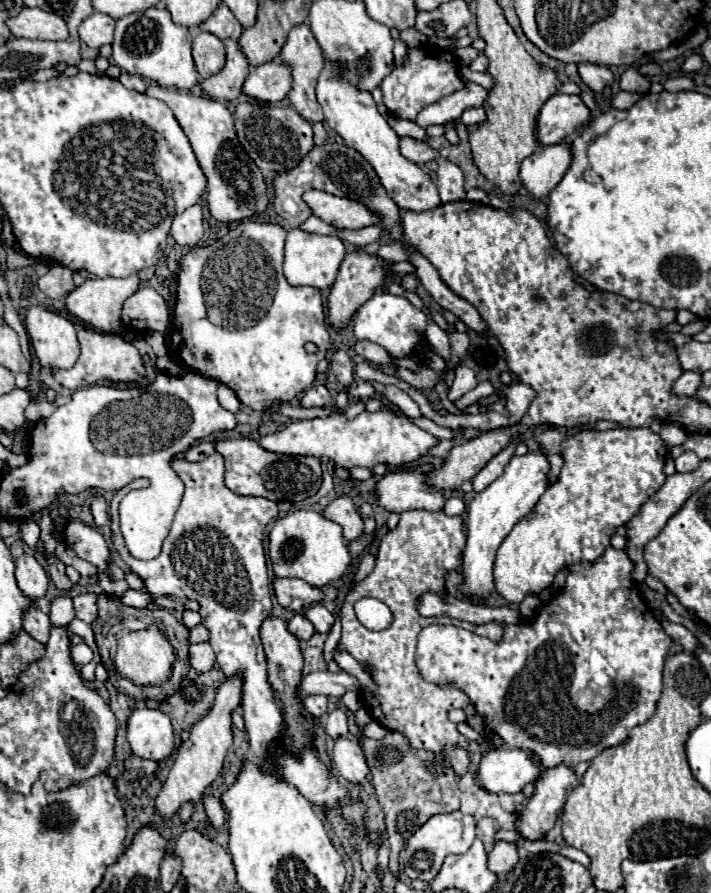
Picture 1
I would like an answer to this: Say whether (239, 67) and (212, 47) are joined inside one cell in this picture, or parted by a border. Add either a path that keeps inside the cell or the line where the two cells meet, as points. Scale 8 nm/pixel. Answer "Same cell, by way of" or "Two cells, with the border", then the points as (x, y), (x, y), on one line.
Two cells, with the border (202, 79), (210, 78), (224, 68), (226, 64), (226, 50), (223, 41)

